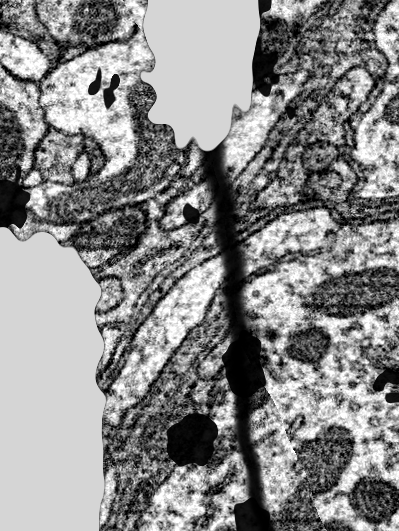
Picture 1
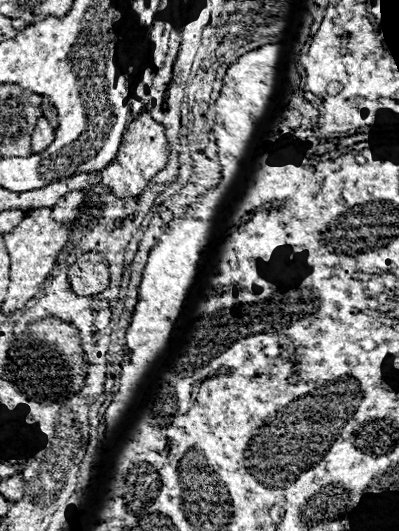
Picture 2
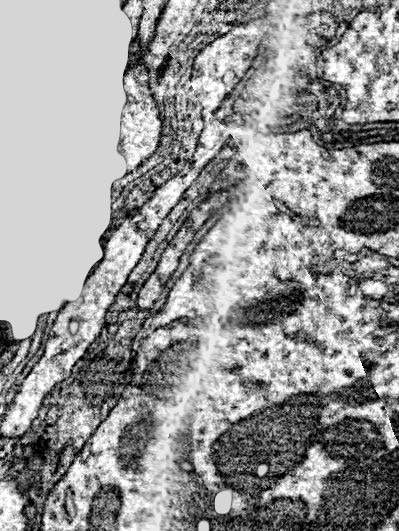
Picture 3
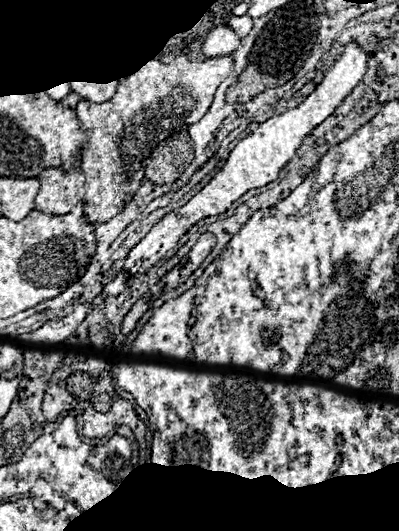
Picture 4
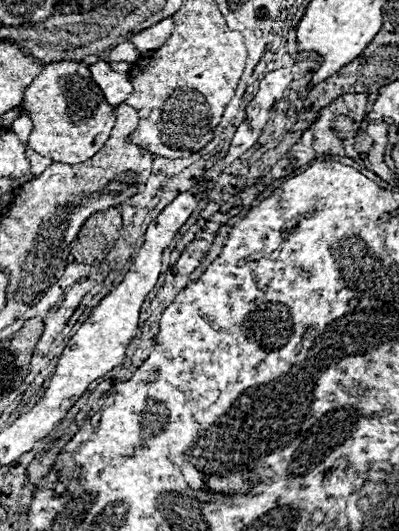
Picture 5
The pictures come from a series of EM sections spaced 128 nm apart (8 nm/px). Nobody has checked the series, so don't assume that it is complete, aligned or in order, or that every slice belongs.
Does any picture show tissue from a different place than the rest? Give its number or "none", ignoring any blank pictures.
none

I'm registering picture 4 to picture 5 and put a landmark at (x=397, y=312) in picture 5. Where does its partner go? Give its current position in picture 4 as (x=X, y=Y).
(x=277, y=427)

